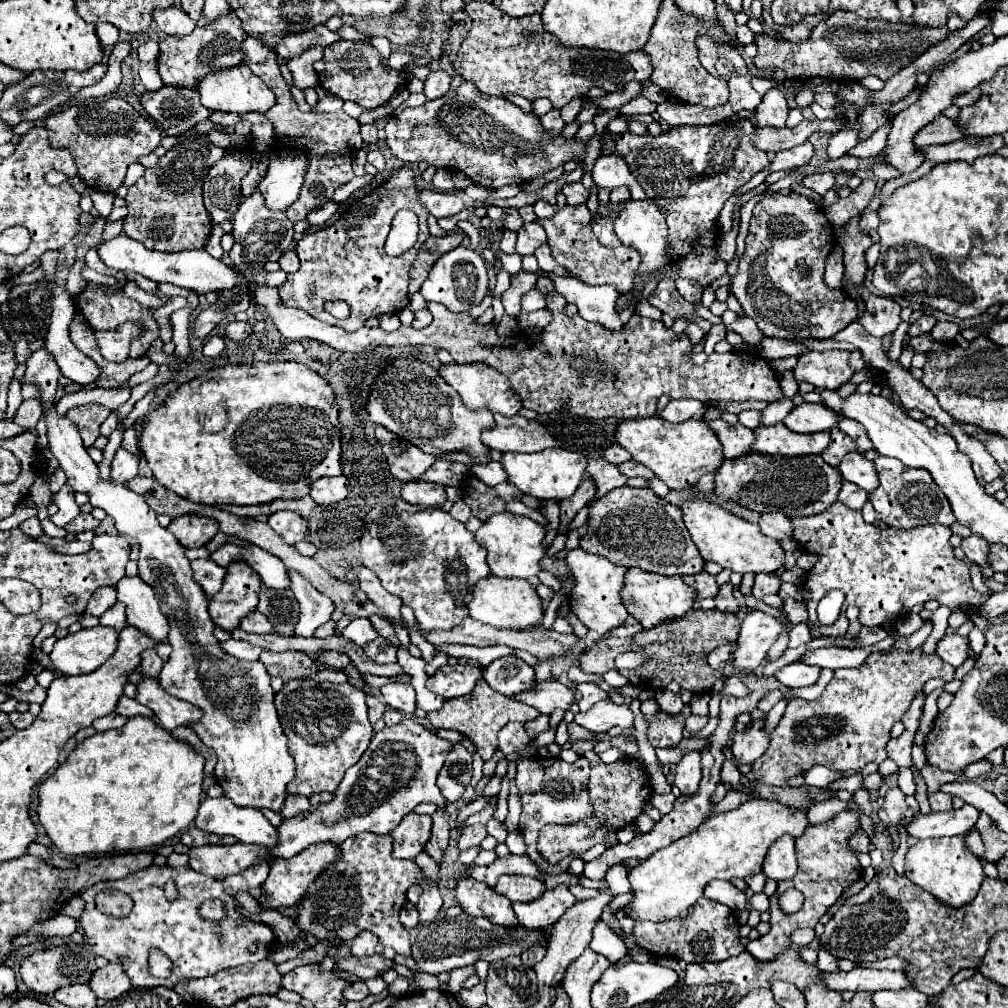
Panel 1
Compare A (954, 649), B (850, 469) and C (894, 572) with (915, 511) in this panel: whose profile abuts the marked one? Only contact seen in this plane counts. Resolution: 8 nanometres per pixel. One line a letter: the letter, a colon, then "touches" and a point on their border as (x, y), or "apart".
A: apart
B: touches (877, 480)
C: touches (919, 525)

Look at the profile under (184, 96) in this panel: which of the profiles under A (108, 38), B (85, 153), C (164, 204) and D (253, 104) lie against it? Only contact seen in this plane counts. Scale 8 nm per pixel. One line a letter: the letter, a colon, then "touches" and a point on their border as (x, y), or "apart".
A: apart
B: touches (155, 124)
C: touches (185, 131)
D: touches (200, 101)

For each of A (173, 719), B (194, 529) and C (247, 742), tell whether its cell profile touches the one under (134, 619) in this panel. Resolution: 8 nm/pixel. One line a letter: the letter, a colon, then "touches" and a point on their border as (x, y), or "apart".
A: apart
B: apart
C: touches (158, 604)

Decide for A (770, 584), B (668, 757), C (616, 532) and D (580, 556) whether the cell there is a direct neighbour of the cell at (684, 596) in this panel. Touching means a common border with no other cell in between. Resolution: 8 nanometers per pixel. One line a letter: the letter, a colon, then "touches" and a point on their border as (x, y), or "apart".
A: apart
B: apart
C: touches (654, 572)
D: touches (620, 593)

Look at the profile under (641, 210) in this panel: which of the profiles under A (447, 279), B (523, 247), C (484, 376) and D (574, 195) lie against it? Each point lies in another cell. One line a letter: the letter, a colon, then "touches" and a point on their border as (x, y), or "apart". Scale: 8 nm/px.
A: apart
B: apart
C: apart
D: apart

